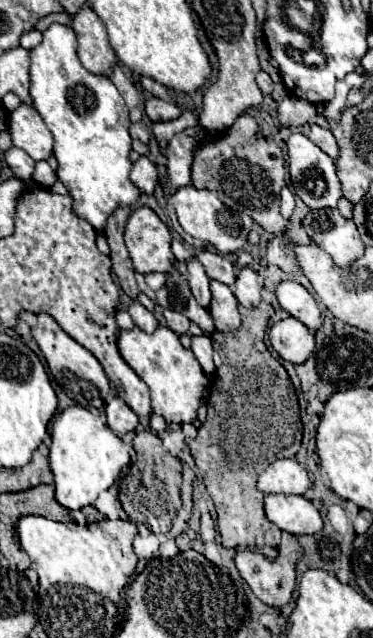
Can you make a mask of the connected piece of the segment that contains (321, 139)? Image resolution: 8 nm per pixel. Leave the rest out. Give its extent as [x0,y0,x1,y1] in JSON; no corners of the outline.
[308,125,340,161]

